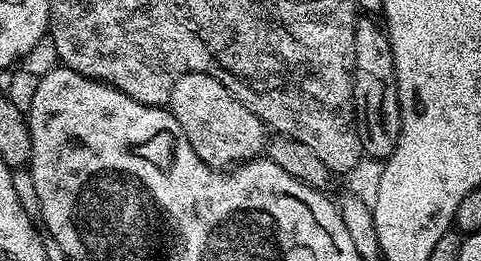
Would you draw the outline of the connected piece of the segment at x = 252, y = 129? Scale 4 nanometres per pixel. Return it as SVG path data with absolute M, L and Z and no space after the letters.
M189 72L179 77L171 89L167 107L175 121L179 121L187 141L191 141L191 149L199 153L208 167L232 169L238 163L258 158L266 150L267 128L260 117L212 75Z

